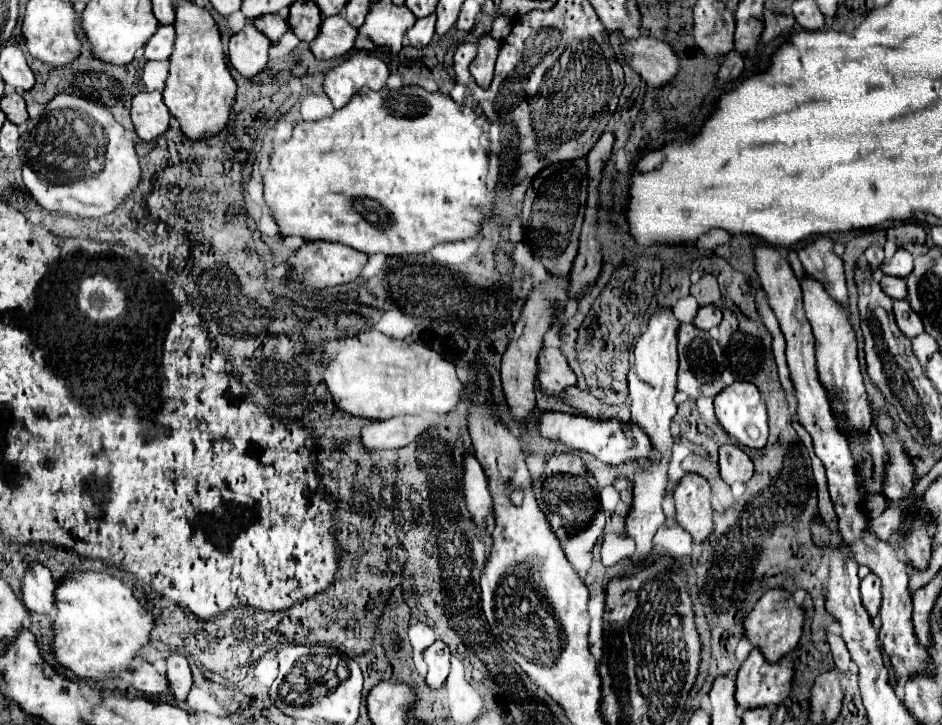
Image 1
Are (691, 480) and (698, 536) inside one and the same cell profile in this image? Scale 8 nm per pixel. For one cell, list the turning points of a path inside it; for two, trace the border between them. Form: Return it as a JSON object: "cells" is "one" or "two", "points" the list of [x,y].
{"cells":"one","points":[[699,535]]}

